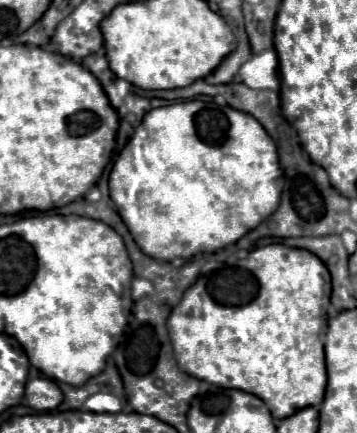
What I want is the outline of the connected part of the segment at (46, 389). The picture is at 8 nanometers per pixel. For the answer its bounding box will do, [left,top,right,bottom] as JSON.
[25,379,63,411]

